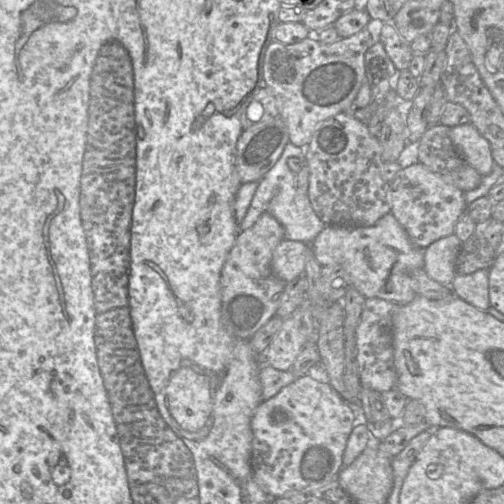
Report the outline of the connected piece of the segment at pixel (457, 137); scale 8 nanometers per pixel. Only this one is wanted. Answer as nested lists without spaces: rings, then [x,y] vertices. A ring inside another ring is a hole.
[[[469,123],[450,129],[450,138],[461,156],[481,175],[489,174],[494,160],[489,142]]]

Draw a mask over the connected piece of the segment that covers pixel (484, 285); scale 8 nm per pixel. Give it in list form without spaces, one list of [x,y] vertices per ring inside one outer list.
[[[482,268],[471,274],[456,273],[451,283],[452,292],[470,305],[482,311],[490,307],[489,269]]]

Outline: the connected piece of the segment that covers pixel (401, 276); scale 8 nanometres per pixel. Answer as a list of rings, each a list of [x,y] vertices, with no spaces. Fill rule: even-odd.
[[[390,212],[371,226],[326,225],[310,247],[321,267],[341,265],[349,275],[350,285],[365,298],[376,297],[406,304],[417,296],[411,287],[411,278],[413,271],[423,267],[425,248],[412,243]]]

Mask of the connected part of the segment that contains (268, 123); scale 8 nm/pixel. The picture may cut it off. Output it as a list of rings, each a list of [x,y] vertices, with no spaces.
[[[279,116],[259,120],[243,130],[237,141],[235,156],[240,184],[259,182],[275,165],[289,142],[288,129]]]

